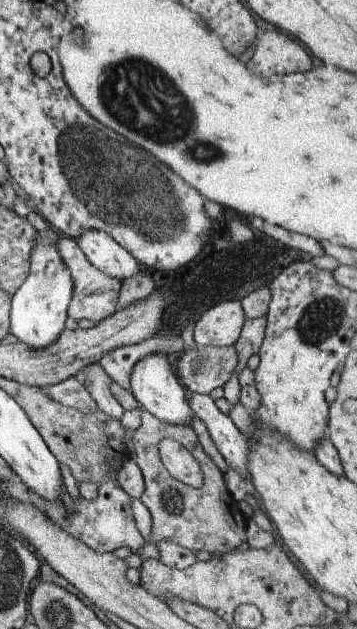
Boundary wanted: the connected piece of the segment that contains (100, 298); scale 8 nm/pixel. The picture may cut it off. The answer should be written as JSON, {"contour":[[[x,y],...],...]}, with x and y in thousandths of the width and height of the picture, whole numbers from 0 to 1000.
{"contour":[[[168,374],[162,385],[157,385],[157,394],[162,394],[162,404],[168,404],[174,417],[196,429],[202,448],[207,448],[202,477],[188,493],[190,502],[213,510],[241,506],[241,509],[258,509],[261,512],[280,512],[314,502],[331,493],[336,456],[345,448],[314,442],[314,439],[297,439],[291,432],[280,432],[275,426],[263,424],[263,420],[252,420],[246,410],[218,391],[213,380]]]}

